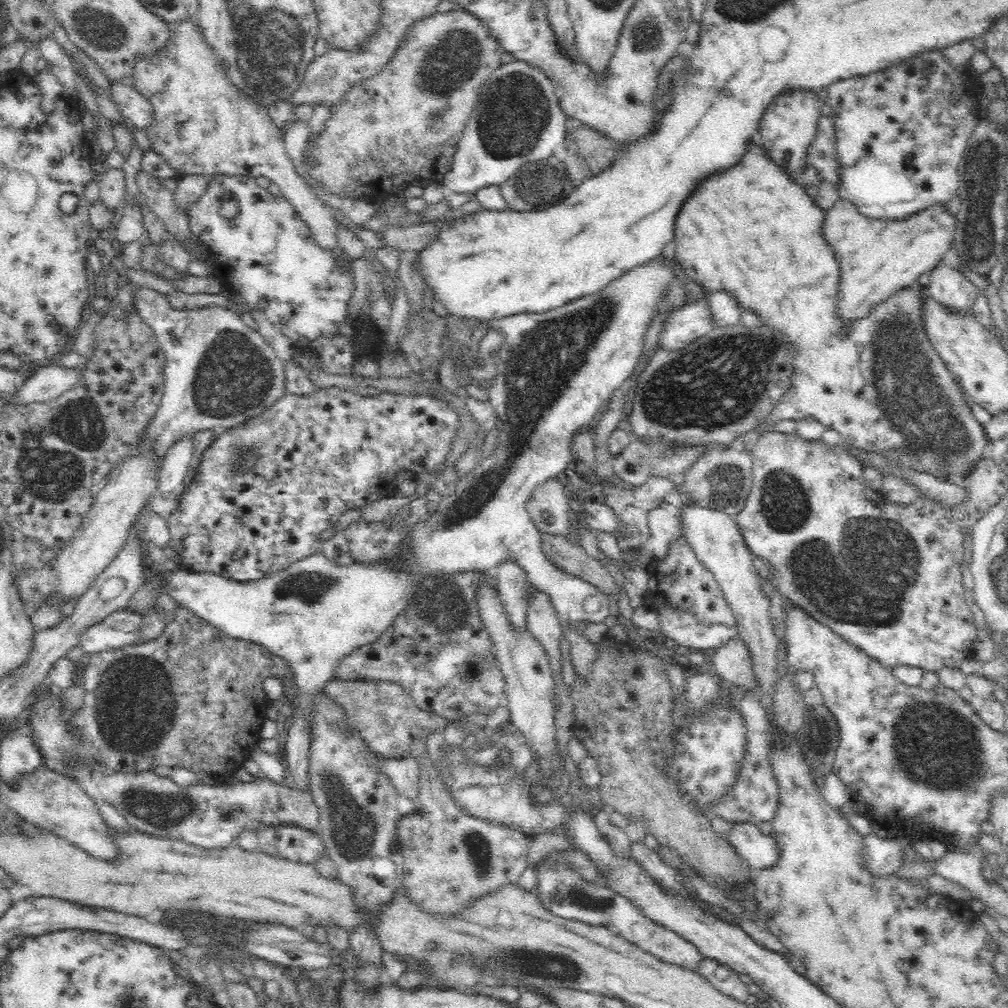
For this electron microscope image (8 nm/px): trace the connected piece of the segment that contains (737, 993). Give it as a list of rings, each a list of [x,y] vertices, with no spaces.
[[[704,959],[704,964],[701,965],[699,973],[720,992],[740,1002],[745,1002],[748,998],[748,986],[740,980],[740,973],[732,967],[714,960]]]

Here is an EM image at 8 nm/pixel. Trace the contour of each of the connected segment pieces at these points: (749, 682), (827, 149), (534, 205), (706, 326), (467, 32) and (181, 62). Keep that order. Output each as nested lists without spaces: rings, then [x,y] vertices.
[[[739,636],[718,646],[710,663],[722,680],[754,689],[751,654]]]
[[[820,114],[816,122],[816,135],[812,142],[806,144],[802,164],[798,172],[806,168],[816,168],[824,179],[837,186],[836,163],[834,163],[833,144],[835,143],[835,128],[832,117]]]
[[[553,154],[536,163],[526,164],[516,176],[499,185],[500,193],[507,204],[506,208],[518,212],[546,210],[568,198],[576,186],[570,178],[562,157],[563,155]]]
[[[700,299],[674,308],[662,332],[661,344],[666,349],[678,349],[714,330],[715,321],[710,301]]]
[[[458,8],[447,12],[436,10],[430,16],[416,21],[405,32],[404,42],[398,44],[394,54],[388,58],[388,62],[376,74],[352,80],[348,90],[336,102],[329,105],[330,116],[328,116],[328,120],[321,125],[320,129],[309,132],[309,144],[306,146],[305,153],[308,162],[309,181],[317,184],[324,191],[344,198],[344,200],[359,201],[364,199],[374,204],[389,200],[392,196],[396,197],[403,194],[405,188],[410,186],[410,182],[414,182],[414,180],[417,180],[417,182],[429,180],[430,183],[432,181],[442,182],[443,176],[453,169],[458,144],[464,138],[465,130],[469,125],[482,86],[488,82],[490,74],[501,67],[500,56],[502,56],[502,53],[500,47],[497,47],[496,39],[488,34],[488,29],[482,25],[480,20]]]
[[[197,17],[180,18],[168,24],[170,36],[164,44],[154,48],[152,52],[138,52],[132,58],[132,86],[148,99],[152,105],[152,116],[144,126],[150,146],[156,154],[164,159],[166,165],[174,171],[175,178],[182,176],[212,177],[218,173],[225,175],[244,175],[258,178],[267,176],[270,182],[279,186],[280,194],[299,212],[301,218],[312,228],[311,235],[322,247],[337,248],[338,242],[334,238],[335,224],[330,207],[313,193],[311,188],[296,171],[292,161],[288,158],[283,144],[283,129],[273,119],[267,105],[256,98],[244,96],[247,94],[234,86],[232,78],[228,76],[228,66],[220,58],[219,52],[213,44],[207,41],[203,28]]]

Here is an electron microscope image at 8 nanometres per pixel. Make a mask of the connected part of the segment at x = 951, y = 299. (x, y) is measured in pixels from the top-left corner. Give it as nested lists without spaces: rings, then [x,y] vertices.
[[[943,258],[930,270],[929,292],[942,304],[956,310],[970,310],[972,302],[981,292],[960,269],[952,268]]]

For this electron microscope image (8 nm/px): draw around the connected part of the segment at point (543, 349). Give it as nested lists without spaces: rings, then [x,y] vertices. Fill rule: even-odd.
[[[658,254],[658,256],[654,256],[650,258],[650,260],[646,260],[646,262],[642,262],[642,264],[636,264],[636,266],[632,266],[632,268],[628,268],[626,274],[622,274],[622,276],[614,278],[612,282],[608,282],[608,286],[602,288],[598,294],[588,294],[588,296],[584,296],[584,298],[572,300],[572,302],[568,302],[568,304],[564,304],[564,306],[560,306],[560,308],[556,308],[556,310],[552,310],[552,312],[512,315],[498,319],[491,325],[493,330],[504,331],[506,333],[506,338],[504,341],[501,341],[502,346],[499,350],[500,360],[496,364],[498,378],[490,389],[490,400],[496,405],[496,409],[498,409],[498,413],[500,413],[500,429],[497,443],[492,452],[490,452],[488,456],[485,456],[473,470],[461,476],[458,484],[456,484],[454,494],[442,496],[436,512],[432,512],[432,514],[428,513],[426,520],[408,521],[402,527],[402,540],[400,540],[400,544],[394,548],[392,556],[364,561],[354,559],[352,564],[340,564],[338,561],[333,562],[321,549],[317,549],[316,552],[308,554],[308,556],[302,558],[302,560],[291,562],[286,568],[272,573],[272,576],[247,582],[227,579],[210,571],[197,573],[192,570],[186,570],[186,568],[183,571],[166,571],[161,573],[162,575],[169,576],[168,588],[166,588],[164,592],[170,594],[178,603],[181,602],[181,604],[187,606],[192,612],[206,619],[208,623],[226,635],[232,638],[246,638],[251,640],[252,642],[265,646],[273,655],[282,659],[289,667],[290,672],[292,672],[292,676],[295,678],[299,688],[303,689],[301,708],[308,710],[308,694],[310,692],[316,692],[318,688],[325,688],[326,683],[334,676],[337,668],[344,659],[354,654],[359,648],[374,644],[384,632],[390,630],[390,628],[402,618],[401,616],[406,614],[407,610],[416,602],[417,596],[423,588],[423,584],[427,583],[428,579],[447,579],[451,576],[457,577],[458,575],[467,574],[467,572],[478,573],[482,571],[488,575],[492,575],[495,566],[498,566],[500,562],[513,560],[528,573],[530,582],[537,590],[543,590],[551,597],[559,624],[561,625],[562,639],[566,641],[570,662],[573,664],[575,679],[580,679],[582,687],[587,687],[594,662],[596,662],[600,656],[601,645],[600,642],[595,642],[586,636],[581,630],[580,625],[581,623],[603,623],[606,617],[609,616],[608,603],[610,597],[602,593],[596,586],[582,580],[579,576],[568,574],[553,564],[551,559],[543,553],[541,546],[542,538],[540,538],[542,532],[540,532],[530,518],[526,505],[531,499],[532,493],[540,484],[546,484],[548,480],[555,478],[561,479],[568,464],[570,464],[570,461],[575,457],[572,446],[573,437],[579,433],[581,427],[590,423],[590,421],[603,410],[607,401],[610,399],[610,394],[615,390],[614,388],[618,388],[623,382],[626,382],[632,372],[634,372],[636,366],[638,366],[638,362],[642,358],[644,350],[646,350],[646,332],[648,332],[648,328],[650,328],[650,323],[653,321],[654,315],[660,310],[663,300],[667,299],[667,292],[671,291],[673,284],[679,279],[677,268],[678,264],[674,258],[668,259],[668,257]]]

